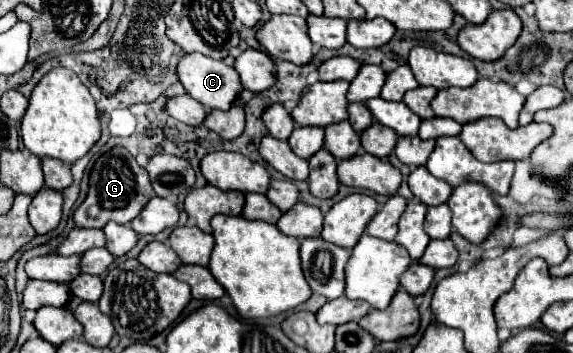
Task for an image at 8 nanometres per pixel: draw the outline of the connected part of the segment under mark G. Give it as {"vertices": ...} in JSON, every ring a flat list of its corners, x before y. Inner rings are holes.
{"vertices":[[115,146,95,160,89,174,87,198,73,212,73,220,81,228,103,228,109,220,117,224,129,224,151,198,153,198,153,188,147,170,135,162,135,156,127,148]]}

